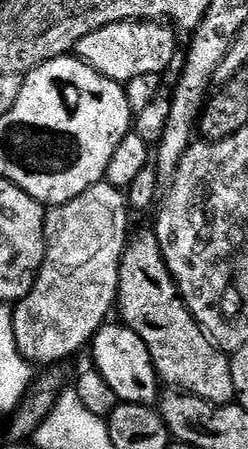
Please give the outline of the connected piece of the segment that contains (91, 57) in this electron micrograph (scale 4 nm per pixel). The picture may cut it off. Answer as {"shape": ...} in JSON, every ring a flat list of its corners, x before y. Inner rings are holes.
{"shape":[[119,21,83,37,76,45,75,56,106,79,127,83,140,75,163,74,176,53,176,37,156,21]]}

